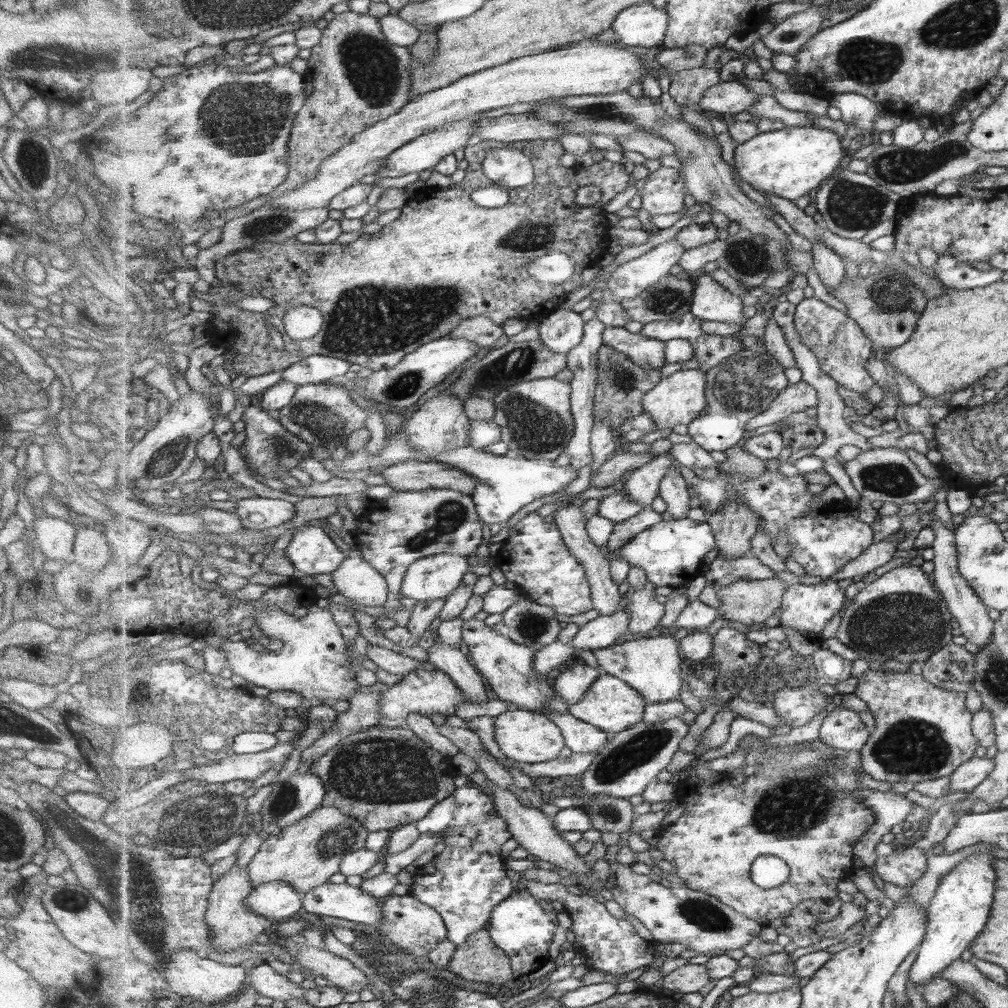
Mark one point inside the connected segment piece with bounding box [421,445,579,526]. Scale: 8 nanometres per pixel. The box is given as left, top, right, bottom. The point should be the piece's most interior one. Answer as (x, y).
(508, 482)

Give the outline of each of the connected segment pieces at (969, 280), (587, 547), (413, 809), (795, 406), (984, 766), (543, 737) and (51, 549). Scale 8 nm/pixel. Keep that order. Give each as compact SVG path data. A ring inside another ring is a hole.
M952 254L939 258L935 272L937 272L937 276L945 286L957 290L985 288L1002 280L1004 273L1003 270L995 268L987 271L978 270L969 263L957 262Z
M568 502L568 505L559 507L553 514L554 522L558 524L564 542L568 544L571 554L575 555L575 558L579 559L579 562L585 566L587 578L589 578L589 582L591 583L592 605L594 610L601 615L615 614L617 610L624 609L619 604L624 596L619 594L619 586L613 581L613 577L611 577L608 548L607 546L597 546L593 542L586 527L588 523L588 519L585 518L586 515L590 515L590 513L586 513L580 506L575 506L570 502Z
M383 726L364 730L364 735L349 734L325 756L312 763L309 771L314 772L323 781L326 795L322 806L338 808L343 814L356 818L370 832L389 828L396 830L398 827L423 820L438 802L444 801L455 792L455 776L459 775L451 757L429 745L411 729Z
M804 380L790 384L781 391L765 412L757 414L747 423L746 430L757 430L761 426L778 424L796 412L805 412L807 408L816 408L817 405L818 390L814 386Z
M973 757L951 775L950 792L976 789L995 770L995 765L993 758Z
M518 709L505 712L495 719L495 740L501 752L508 758L519 762L549 762L559 758L561 750L567 745L564 733L553 719L544 713Z
M44 515L38 521L36 545L47 560L63 560L71 554L73 525L68 519Z

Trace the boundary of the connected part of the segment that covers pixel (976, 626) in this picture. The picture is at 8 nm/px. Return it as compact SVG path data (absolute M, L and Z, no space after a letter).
M932 514L930 527L936 534L935 542L932 544L932 550L935 553L932 560L934 570L930 577L936 588L942 594L949 612L951 612L952 616L960 624L960 630L965 639L981 650L991 643L993 631L995 631L995 622L991 620L991 616L989 616L989 612L987 612L988 607L981 601L981 598L977 596L977 593L975 593L975 590L967 583L967 580L963 578L963 575L959 573L959 551L956 547L956 529L951 530L951 528L947 528L935 514Z

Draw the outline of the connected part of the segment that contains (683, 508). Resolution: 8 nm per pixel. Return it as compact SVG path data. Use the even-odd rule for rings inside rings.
M671 467L666 477L659 484L659 495L666 504L665 513L673 520L687 519L687 512L691 510L691 494L689 494L687 480L681 472Z

